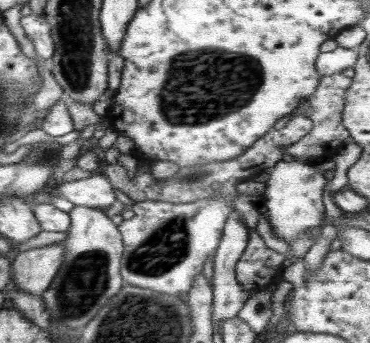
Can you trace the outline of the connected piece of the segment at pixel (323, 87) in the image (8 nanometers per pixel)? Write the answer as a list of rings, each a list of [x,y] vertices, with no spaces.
[[[343,73],[324,76],[320,79],[316,91],[302,101],[293,110],[292,115],[308,117],[312,122],[312,129],[305,137],[299,139],[286,149],[285,153],[293,155],[297,160],[312,162],[316,159],[332,159],[350,141],[349,131],[342,125],[343,109],[345,109],[345,93],[352,83],[351,77]]]

